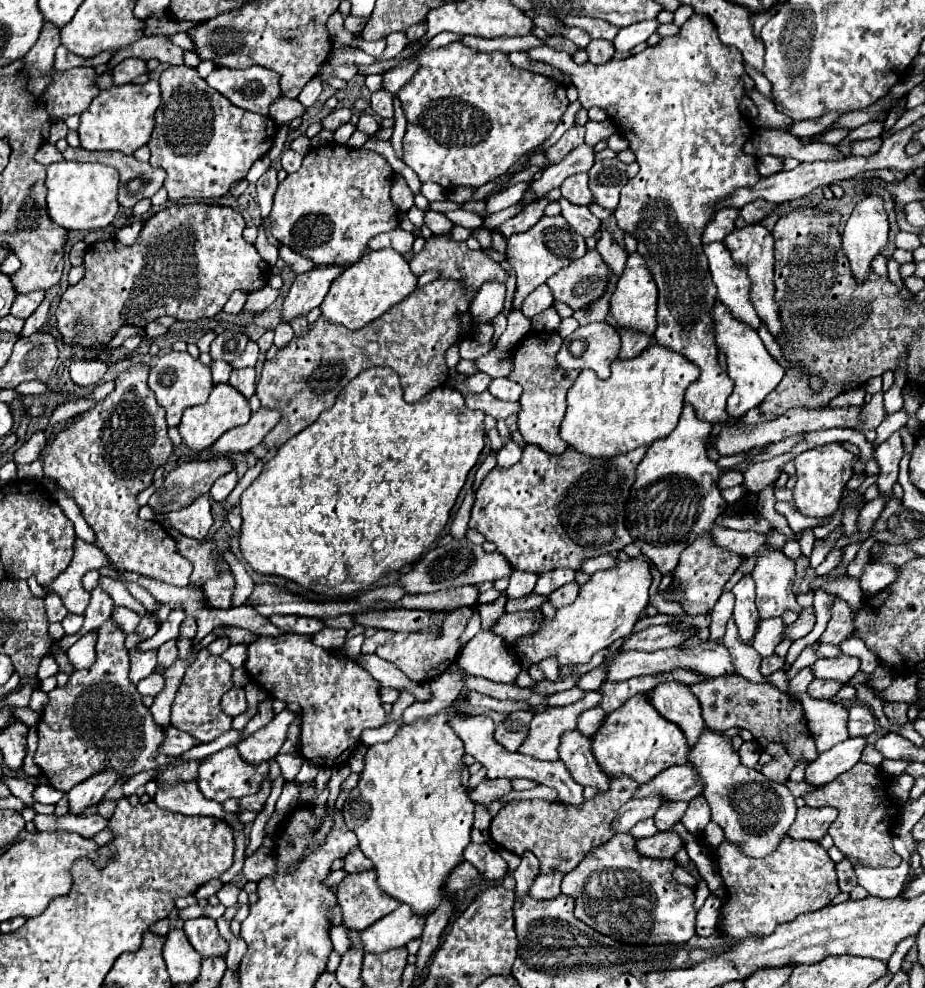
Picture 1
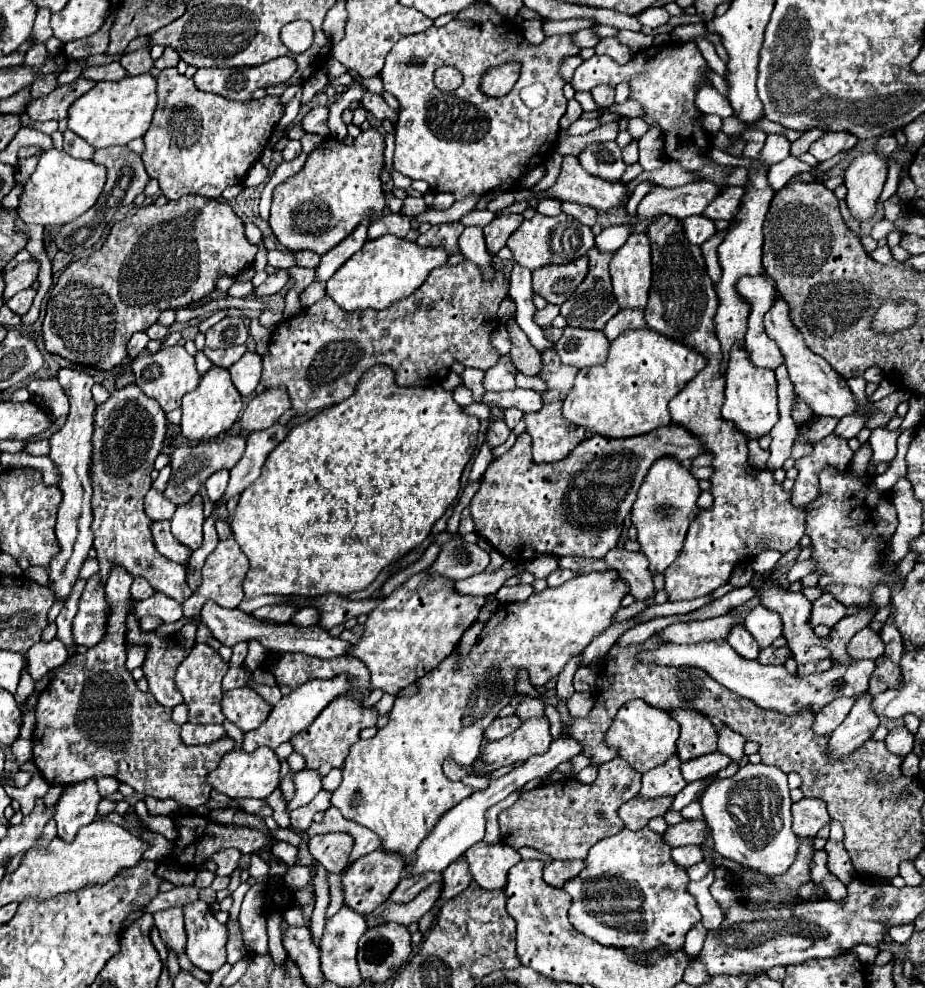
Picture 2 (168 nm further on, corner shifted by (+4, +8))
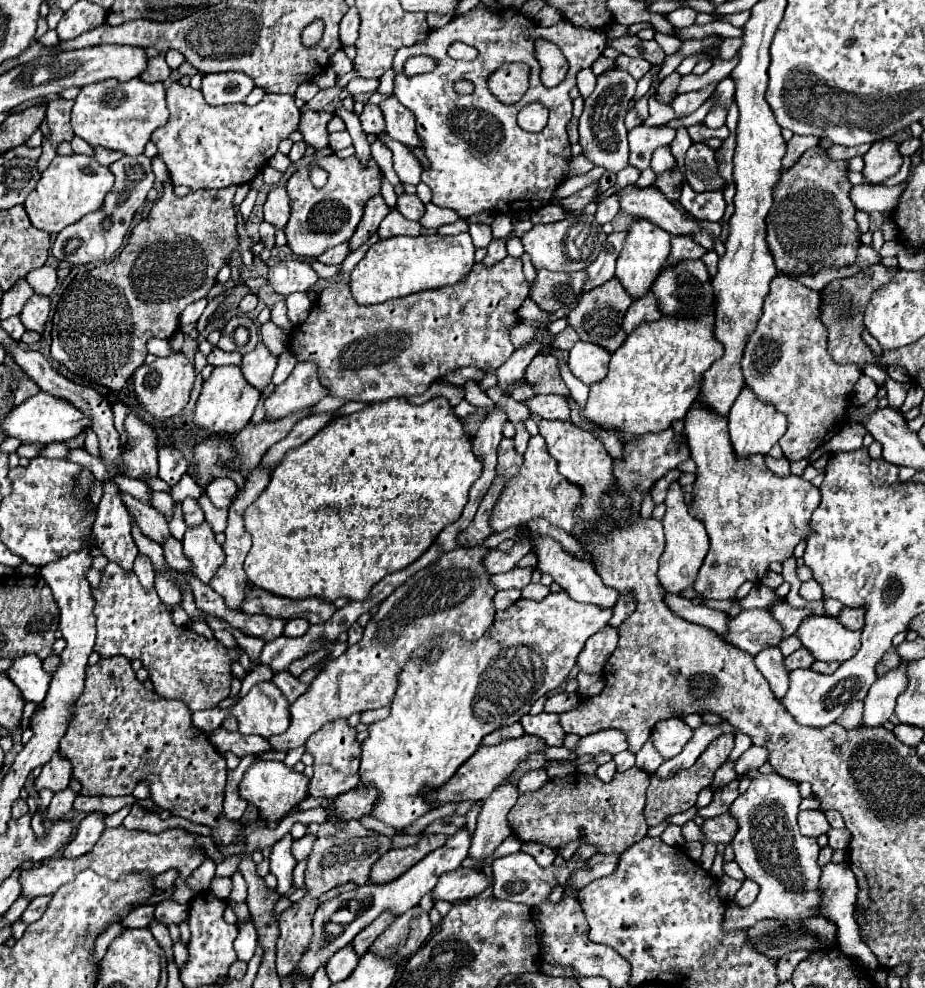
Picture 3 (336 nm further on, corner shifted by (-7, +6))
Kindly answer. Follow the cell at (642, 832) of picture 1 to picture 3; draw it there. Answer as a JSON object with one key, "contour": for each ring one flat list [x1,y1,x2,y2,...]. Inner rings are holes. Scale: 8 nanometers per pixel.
{"contour":[[668,825,664,829,664,833,660,835,660,839,666,845,676,845,676,847,682,847,684,845,684,839,682,839,682,833,680,833,680,827,678,825]]}

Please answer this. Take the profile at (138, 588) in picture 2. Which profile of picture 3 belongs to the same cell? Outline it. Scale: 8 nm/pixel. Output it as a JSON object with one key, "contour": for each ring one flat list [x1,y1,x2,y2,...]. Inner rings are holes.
{"contour":[[138,555,136,561,134,561,134,569,132,569,138,577,138,581,144,585,144,587,152,587,154,585,154,567,150,563,150,559,146,555]]}

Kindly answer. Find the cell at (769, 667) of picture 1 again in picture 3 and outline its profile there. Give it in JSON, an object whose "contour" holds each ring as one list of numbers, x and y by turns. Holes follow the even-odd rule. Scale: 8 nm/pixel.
{"contour":[[804,647,784,659,788,671,794,671,794,669,808,669,814,661,816,661,816,659,812,657,812,653,810,653,808,649,804,649]]}

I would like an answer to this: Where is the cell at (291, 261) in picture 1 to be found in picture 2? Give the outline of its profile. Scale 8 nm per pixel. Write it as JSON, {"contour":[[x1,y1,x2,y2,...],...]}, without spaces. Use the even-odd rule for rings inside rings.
{"contour":[[295,251,293,257,299,267,315,267,319,265,319,259,321,259,317,253,311,253,311,251]]}

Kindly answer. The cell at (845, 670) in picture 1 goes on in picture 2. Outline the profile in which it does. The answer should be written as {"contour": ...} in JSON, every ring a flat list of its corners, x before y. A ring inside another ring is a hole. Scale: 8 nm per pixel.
{"contour":[[865,627,851,637,851,641,847,643,847,653,853,659,875,659,885,653,885,645,879,639,877,631,873,631,871,627]]}

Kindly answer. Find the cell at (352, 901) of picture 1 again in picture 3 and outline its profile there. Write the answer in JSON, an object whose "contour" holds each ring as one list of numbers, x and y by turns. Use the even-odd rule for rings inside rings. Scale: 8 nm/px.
{"contour":[[428,835,410,847,388,851,386,855,382,855,382,859,378,859,378,863,374,863,370,871,370,883,388,883,396,879,420,859,424,859,428,853,440,849,446,843,446,839,448,835]]}

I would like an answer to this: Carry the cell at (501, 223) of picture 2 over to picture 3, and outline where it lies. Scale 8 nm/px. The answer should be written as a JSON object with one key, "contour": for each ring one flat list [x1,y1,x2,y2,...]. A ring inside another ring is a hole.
{"contour":[[492,239,490,241,490,245,488,245,488,253,486,253,486,257,484,257,484,265,486,267,492,267,492,265,496,265,496,263,500,263,508,253,506,253,506,247,504,247,504,243,506,243,506,239]]}

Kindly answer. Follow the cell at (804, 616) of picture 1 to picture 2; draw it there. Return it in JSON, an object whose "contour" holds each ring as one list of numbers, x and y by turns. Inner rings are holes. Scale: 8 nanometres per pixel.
{"contour":[[823,593,819,599,811,603,809,625,817,627,823,623,827,627,833,627,843,615,845,615,845,607,831,593]]}

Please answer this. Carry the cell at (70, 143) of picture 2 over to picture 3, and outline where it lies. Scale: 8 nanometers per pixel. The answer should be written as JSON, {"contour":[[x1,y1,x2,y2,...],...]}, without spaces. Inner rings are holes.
{"contour":[[98,147,98,149,94,149,96,151,96,155,94,155,94,159,98,161,98,163,102,163,102,165,112,165,114,161,118,161,118,159,122,159,124,157,124,153,120,153,120,151,106,151,106,149,102,149,102,147]]}

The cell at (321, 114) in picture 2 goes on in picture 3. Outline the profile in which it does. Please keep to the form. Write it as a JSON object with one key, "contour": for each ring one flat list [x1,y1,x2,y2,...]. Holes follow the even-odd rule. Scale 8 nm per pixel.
{"contour":[[308,105,300,109,300,133,304,135,306,145,314,147,316,151,324,149,328,145,328,131,326,125,332,119,332,113,326,111,312,111]]}

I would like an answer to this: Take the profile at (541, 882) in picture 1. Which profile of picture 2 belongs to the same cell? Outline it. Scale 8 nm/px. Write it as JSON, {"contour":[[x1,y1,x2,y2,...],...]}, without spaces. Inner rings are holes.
{"contour":[[553,861,545,865,543,879,551,887,561,887,567,879,579,875,581,869,583,869,583,861]]}

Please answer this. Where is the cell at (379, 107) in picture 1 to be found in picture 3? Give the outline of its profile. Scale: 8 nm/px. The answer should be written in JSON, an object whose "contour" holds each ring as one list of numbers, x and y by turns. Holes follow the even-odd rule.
{"contour":[[394,95,388,97,384,103,380,103,380,107,386,119,386,133,390,137,408,147,422,147,422,141,416,133,416,119,412,111,402,107,402,103,394,99]]}

